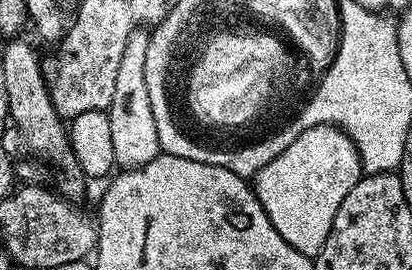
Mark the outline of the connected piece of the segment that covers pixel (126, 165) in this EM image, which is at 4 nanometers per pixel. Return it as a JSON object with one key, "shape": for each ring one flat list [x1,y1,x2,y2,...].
{"shape":[[142,30,133,32,128,38,128,42,124,46,124,54,120,58,120,74,116,74,116,91,108,109,112,131,112,146,116,155,114,163,124,170,142,168,148,162,156,159,161,153,155,115,152,114,151,92,146,90,146,81,144,80,144,56,148,47,148,40,149,33]]}

